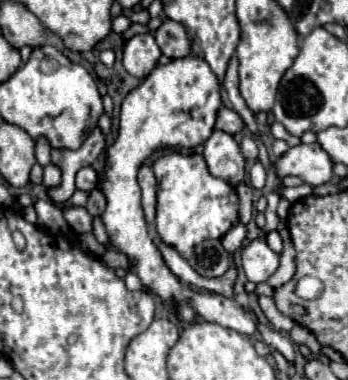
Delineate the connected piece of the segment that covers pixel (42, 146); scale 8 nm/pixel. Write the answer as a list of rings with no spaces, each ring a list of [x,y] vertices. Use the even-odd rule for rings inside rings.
[[[40,138],[40,140],[36,140],[36,162],[40,164],[40,166],[46,166],[46,164],[50,164],[50,144],[48,144],[48,140],[46,138]]]

